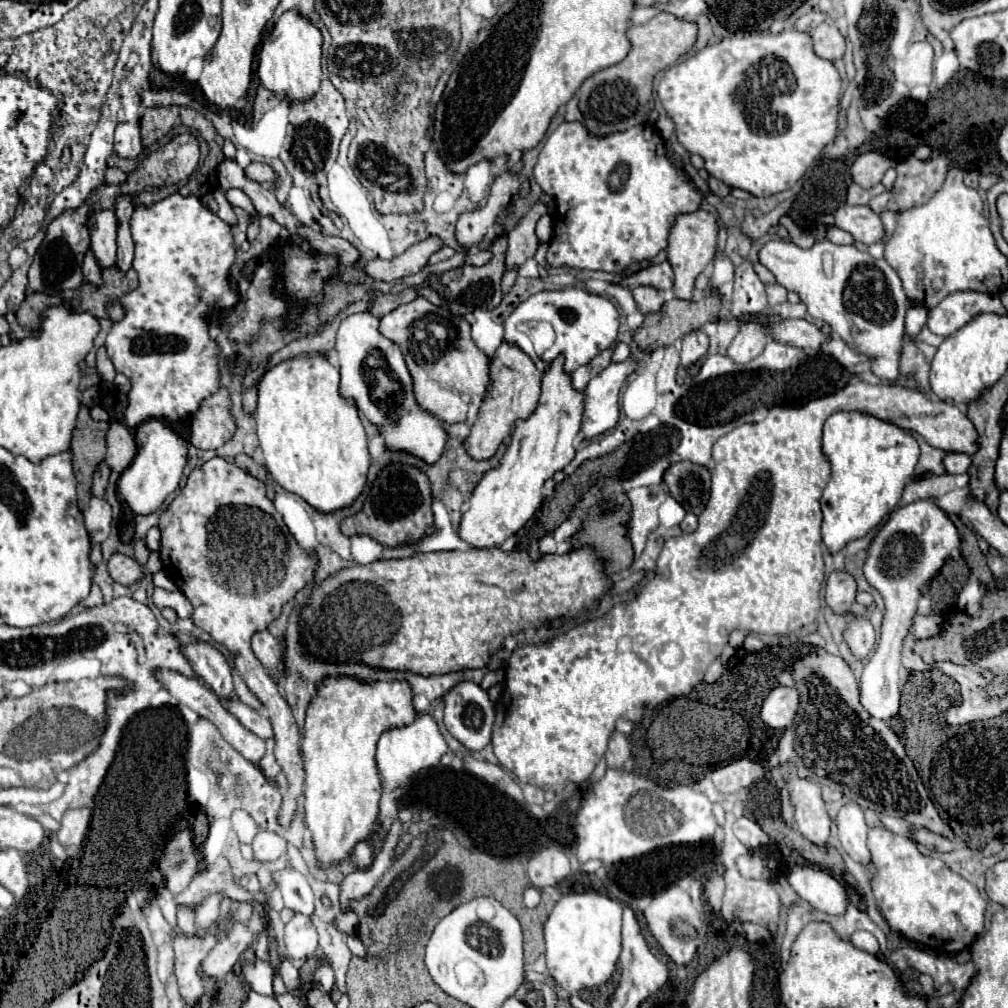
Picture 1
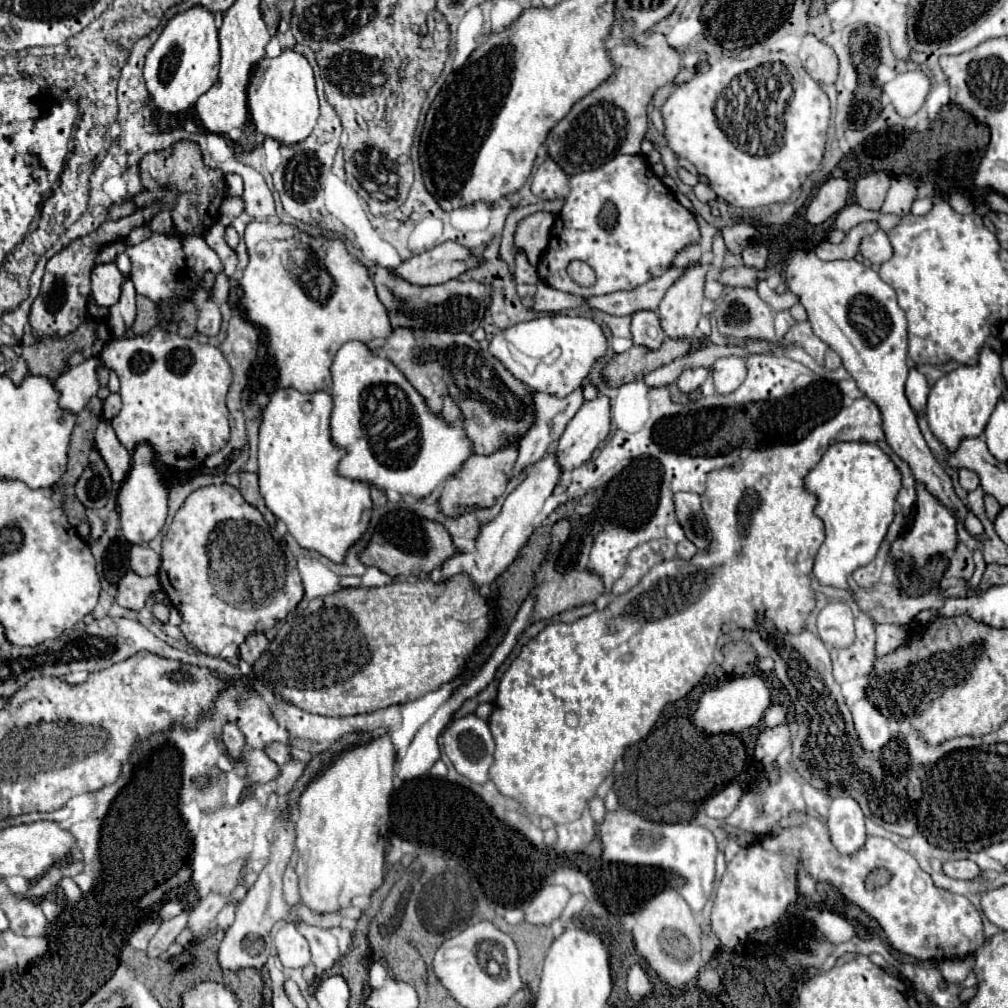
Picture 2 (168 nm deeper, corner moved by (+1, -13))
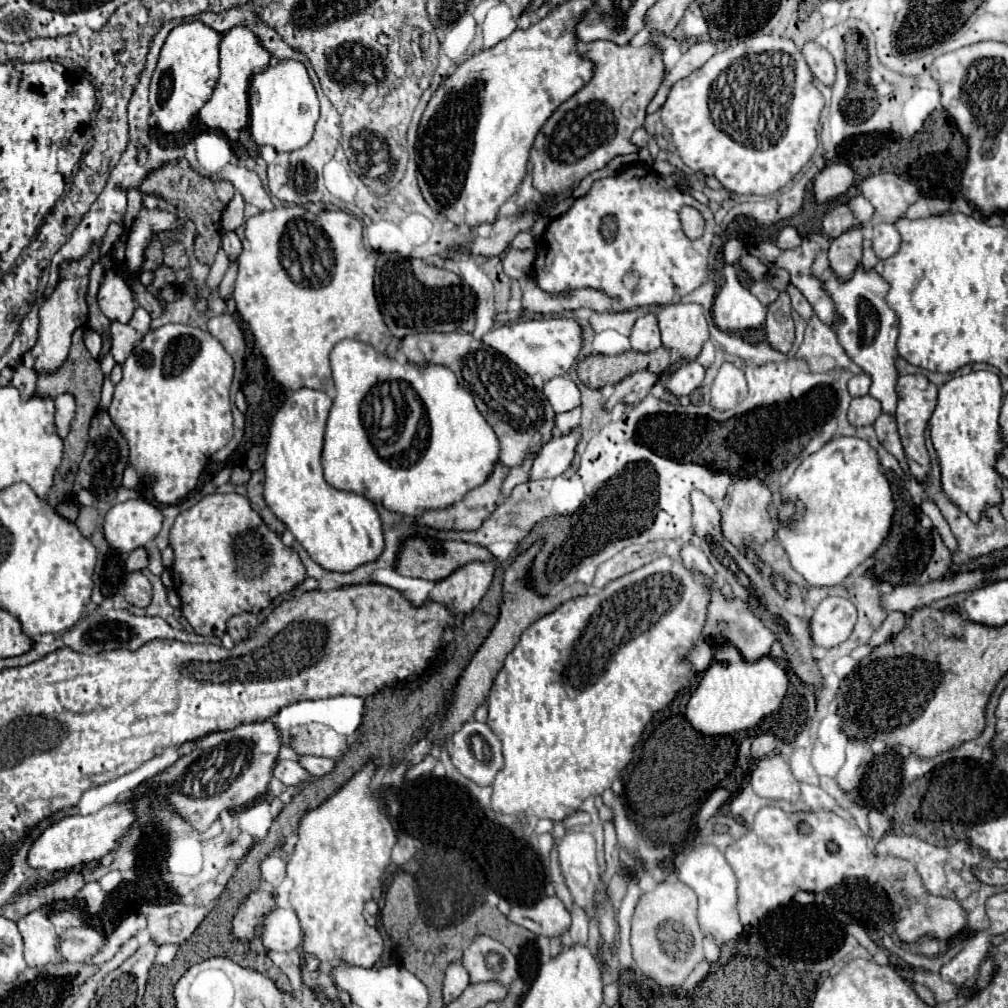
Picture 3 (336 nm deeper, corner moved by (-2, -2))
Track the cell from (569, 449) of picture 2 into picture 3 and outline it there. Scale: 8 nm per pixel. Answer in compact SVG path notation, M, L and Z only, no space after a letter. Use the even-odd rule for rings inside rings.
M574 428L568 434L554 432L550 442L546 442L538 452L530 470L530 478L554 478L564 474L572 464L580 438L580 428Z

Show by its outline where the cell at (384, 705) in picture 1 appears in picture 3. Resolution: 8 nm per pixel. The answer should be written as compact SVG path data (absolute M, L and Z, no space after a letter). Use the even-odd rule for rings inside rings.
M370 760L346 784L342 784L330 798L326 798L320 806L306 812L300 818L296 850L290 858L290 862L286 864L288 866L286 872L294 880L294 886L290 890L290 904L296 910L300 924L304 928L302 950L318 956L320 970L322 970L322 976L304 970L302 980L306 986L310 986L314 990L320 984L324 984L326 994L332 996L334 1000L340 998L340 992L338 992L338 988L334 988L330 984L330 964L334 964L334 960L342 958L350 964L370 968L376 964L376 960L380 958L382 948L384 948L380 932L366 924L362 910L368 900L372 900L372 898L376 900L382 896L380 878L382 878L386 866L390 864L390 850L396 844L398 830L390 818L382 812L382 800L378 798L378 792L370 790L374 776L376 776L376 764L374 764L374 760Z

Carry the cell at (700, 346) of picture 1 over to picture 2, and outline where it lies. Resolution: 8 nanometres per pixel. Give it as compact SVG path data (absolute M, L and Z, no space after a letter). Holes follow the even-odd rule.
M705 367L687 369L687 371L683 371L683 373L679 375L679 379L677 379L677 387L679 387L681 393L691 393L691 391L699 389L699 387L705 383L707 375L709 375L709 371L707 371Z

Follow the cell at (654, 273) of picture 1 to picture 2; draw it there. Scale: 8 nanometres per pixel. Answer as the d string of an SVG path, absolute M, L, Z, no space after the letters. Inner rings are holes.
M669 269L665 275L651 279L649 283L633 289L633 291L617 291L601 297L587 297L585 305L589 309L599 309L603 313L623 317L633 315L637 311L657 311L667 289L683 275L681 269Z

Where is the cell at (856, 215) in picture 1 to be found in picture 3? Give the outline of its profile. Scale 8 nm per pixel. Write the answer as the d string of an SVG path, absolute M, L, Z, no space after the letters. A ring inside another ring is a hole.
M876 224L870 230L870 240L872 240L874 252L882 260L890 258L900 248L900 236L898 236L894 224Z

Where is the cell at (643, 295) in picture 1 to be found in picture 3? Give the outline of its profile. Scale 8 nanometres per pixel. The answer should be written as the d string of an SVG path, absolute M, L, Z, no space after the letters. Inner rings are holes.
M648 312L636 320L632 334L630 334L630 342L632 342L632 348L638 352L650 352L650 350L656 350L658 346L662 346L658 320L652 312Z

